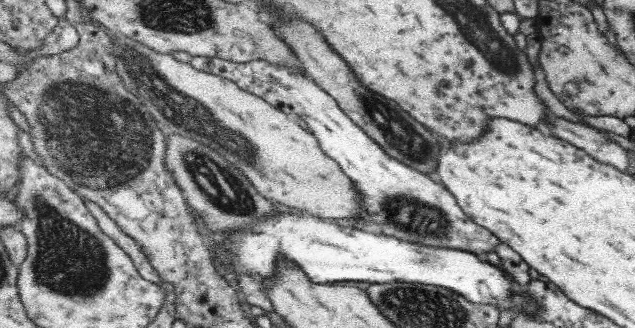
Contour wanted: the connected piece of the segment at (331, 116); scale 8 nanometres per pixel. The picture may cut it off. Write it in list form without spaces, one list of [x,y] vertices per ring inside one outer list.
[[[192,57],[193,67],[234,81],[240,88],[266,99],[273,107],[298,115],[318,136],[323,151],[355,181],[363,203],[385,235],[435,248],[458,248],[479,257],[496,252],[501,240],[467,216],[458,200],[436,177],[417,171],[395,159],[343,111],[338,100],[327,93],[311,76],[267,60],[237,63],[218,57]]]

